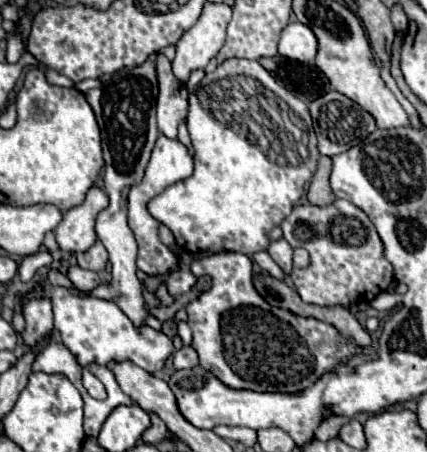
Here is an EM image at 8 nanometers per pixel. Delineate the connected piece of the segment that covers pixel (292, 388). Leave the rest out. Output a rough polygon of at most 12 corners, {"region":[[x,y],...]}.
{"region":[[249,256],[193,262],[199,364],[233,390],[313,386],[353,356],[335,326],[271,308]]}

